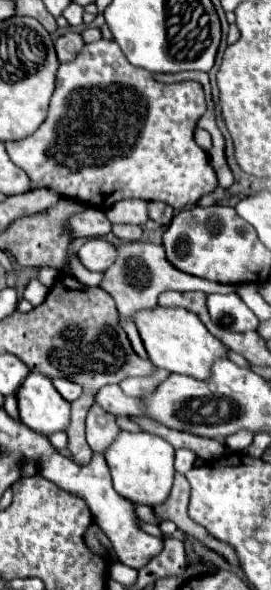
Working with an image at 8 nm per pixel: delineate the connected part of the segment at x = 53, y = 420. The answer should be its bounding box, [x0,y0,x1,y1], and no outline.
[17,373,71,435]

